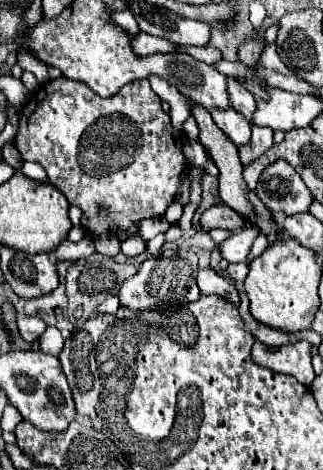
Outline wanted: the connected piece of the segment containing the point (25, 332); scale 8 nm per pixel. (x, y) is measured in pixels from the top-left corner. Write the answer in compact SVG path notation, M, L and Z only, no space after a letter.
M18 317L18 329L28 343L38 341L40 335L46 331L46 327L48 325L40 317Z

